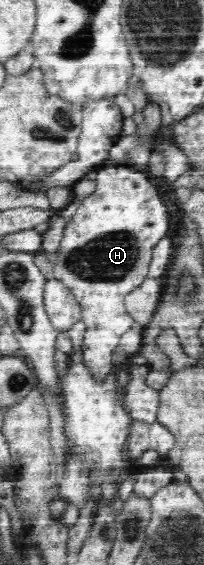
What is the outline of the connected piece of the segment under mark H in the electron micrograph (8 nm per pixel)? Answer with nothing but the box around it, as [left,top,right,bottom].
[54,164,170,381]

